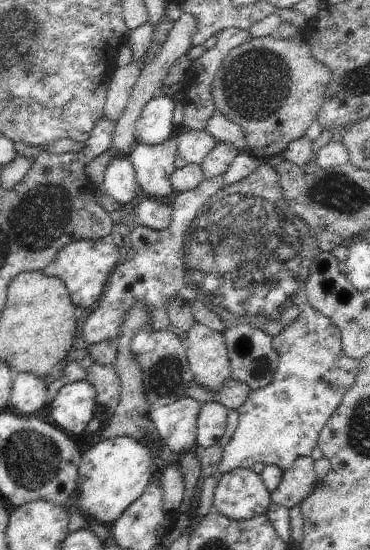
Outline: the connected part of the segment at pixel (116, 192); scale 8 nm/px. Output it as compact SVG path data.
M127 155L115 157L108 163L104 171L101 189L118 203L130 209L139 193L136 174Z

